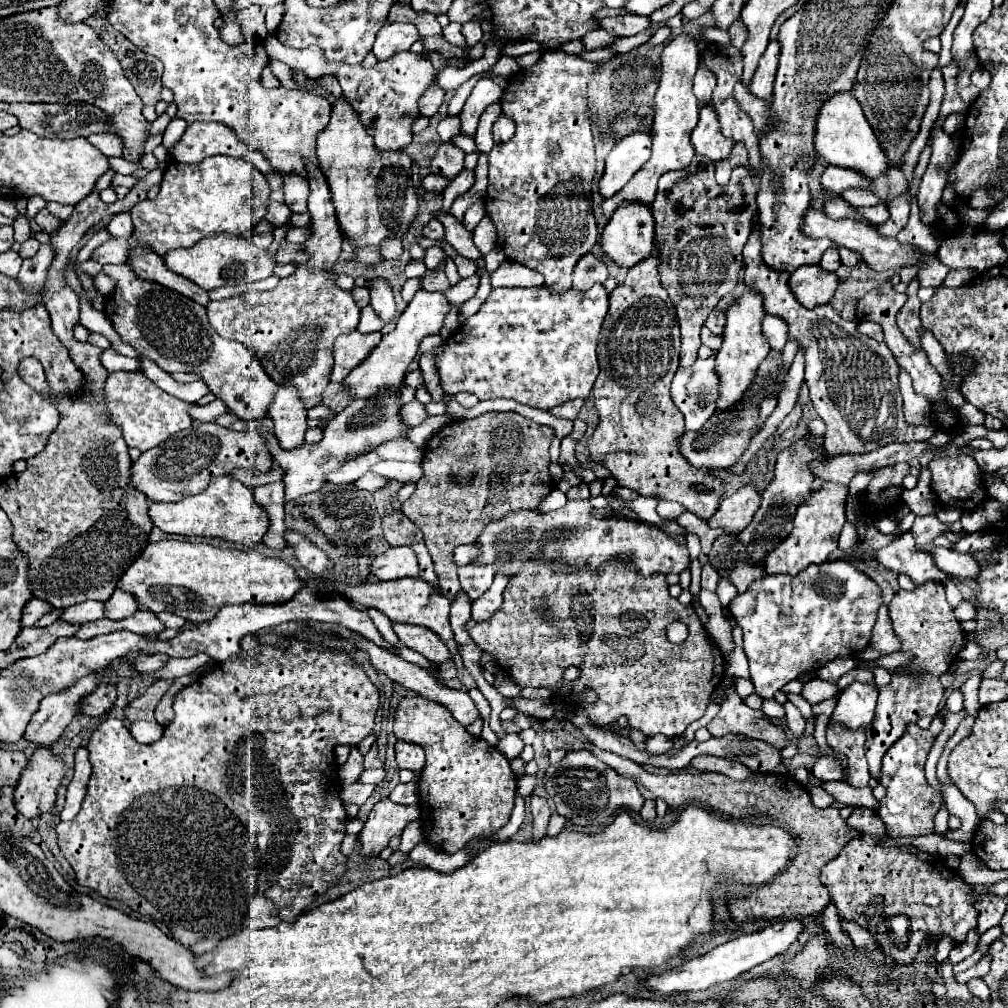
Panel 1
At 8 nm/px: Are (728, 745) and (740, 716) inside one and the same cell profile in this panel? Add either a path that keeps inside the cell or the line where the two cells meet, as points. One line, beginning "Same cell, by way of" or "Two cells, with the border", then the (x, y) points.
Two cells, with the border (712, 737), (720, 738), (730, 733), (740, 734), (743, 736), (748, 736), (754, 739), (759, 739), (768, 742), (769, 744), (776, 746), (780, 750)

